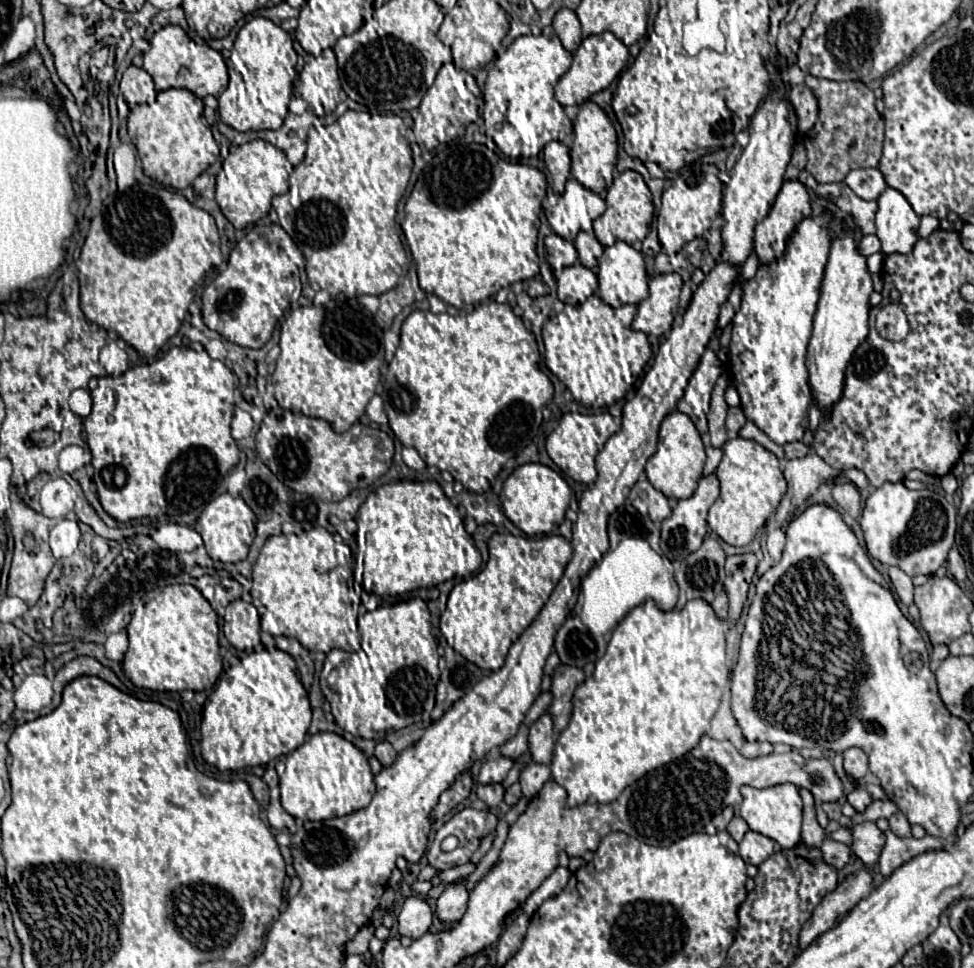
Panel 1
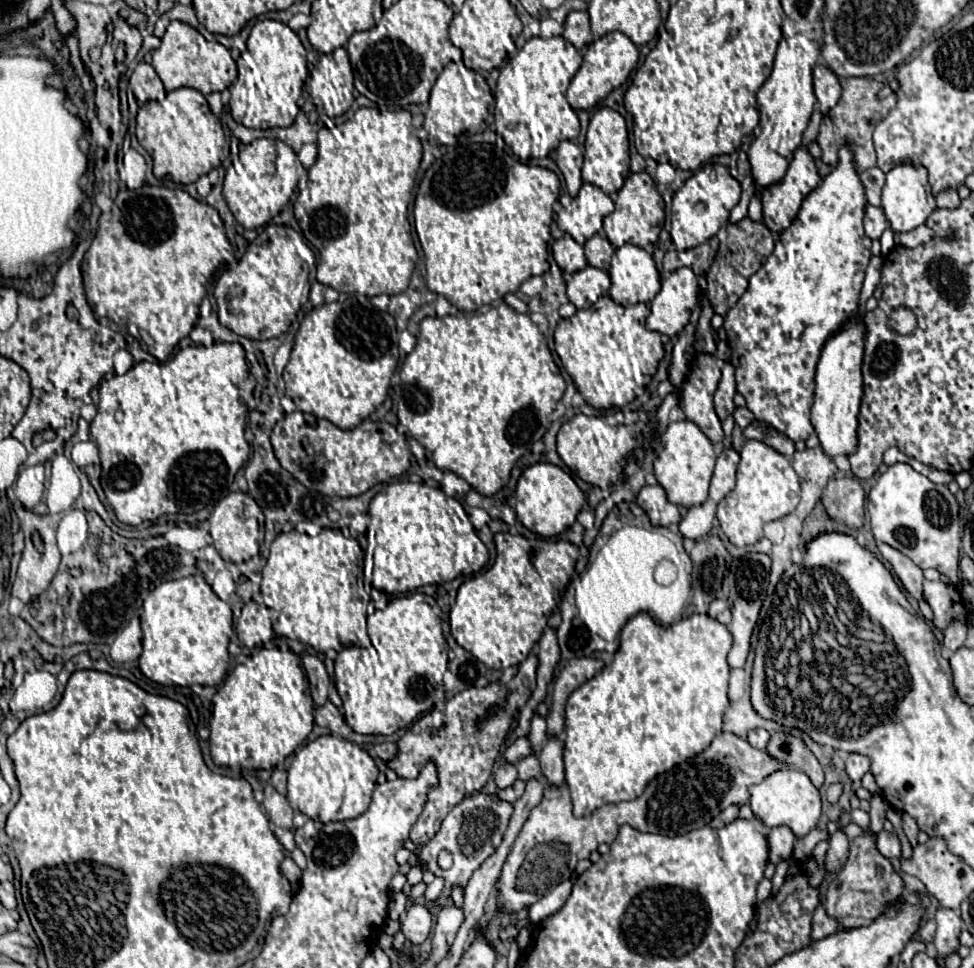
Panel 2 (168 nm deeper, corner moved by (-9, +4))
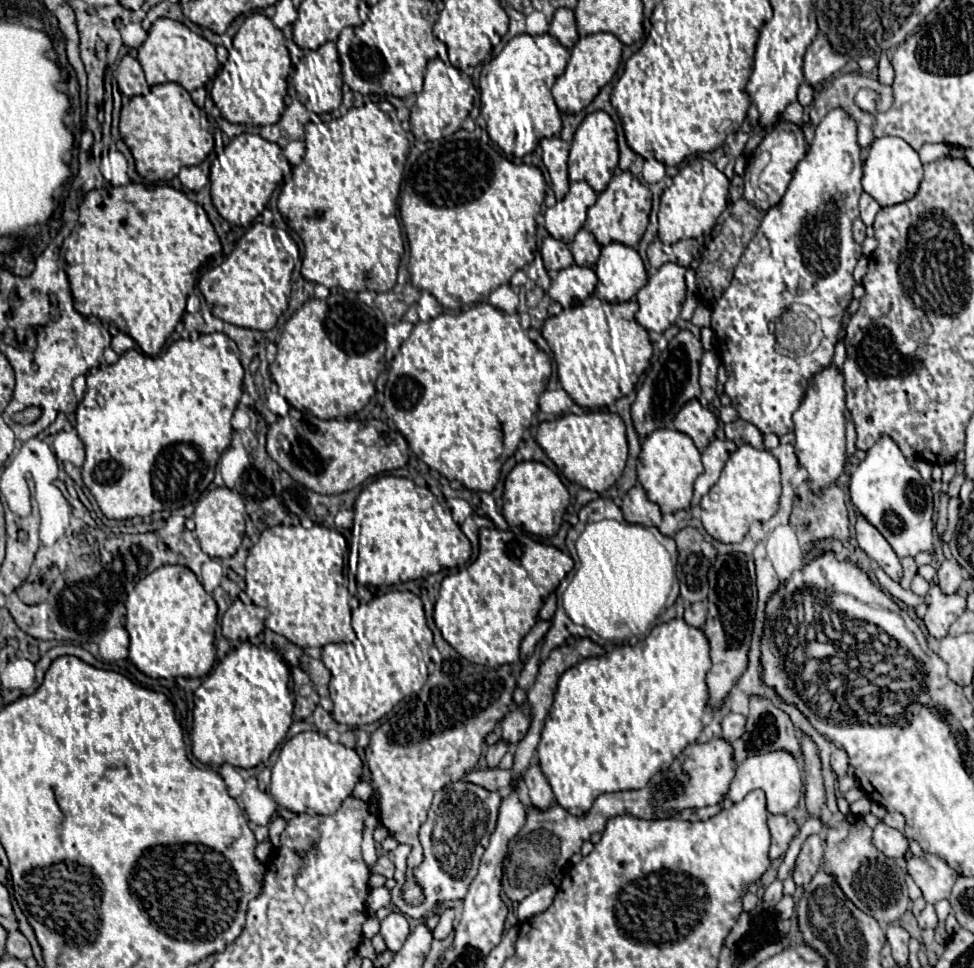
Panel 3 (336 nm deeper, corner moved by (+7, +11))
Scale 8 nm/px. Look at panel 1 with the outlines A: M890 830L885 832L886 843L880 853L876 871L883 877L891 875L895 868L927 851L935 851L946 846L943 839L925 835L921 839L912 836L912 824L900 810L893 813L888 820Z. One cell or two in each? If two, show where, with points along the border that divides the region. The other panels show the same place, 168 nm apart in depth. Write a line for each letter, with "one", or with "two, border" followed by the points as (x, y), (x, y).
A: two, border (889, 830), (898, 836), (912, 836)

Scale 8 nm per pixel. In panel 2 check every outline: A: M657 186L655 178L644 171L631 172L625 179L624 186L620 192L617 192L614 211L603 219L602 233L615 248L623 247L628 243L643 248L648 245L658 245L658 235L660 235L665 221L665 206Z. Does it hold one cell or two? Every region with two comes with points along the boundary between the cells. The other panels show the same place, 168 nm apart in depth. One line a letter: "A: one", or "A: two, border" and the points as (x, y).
A: one

